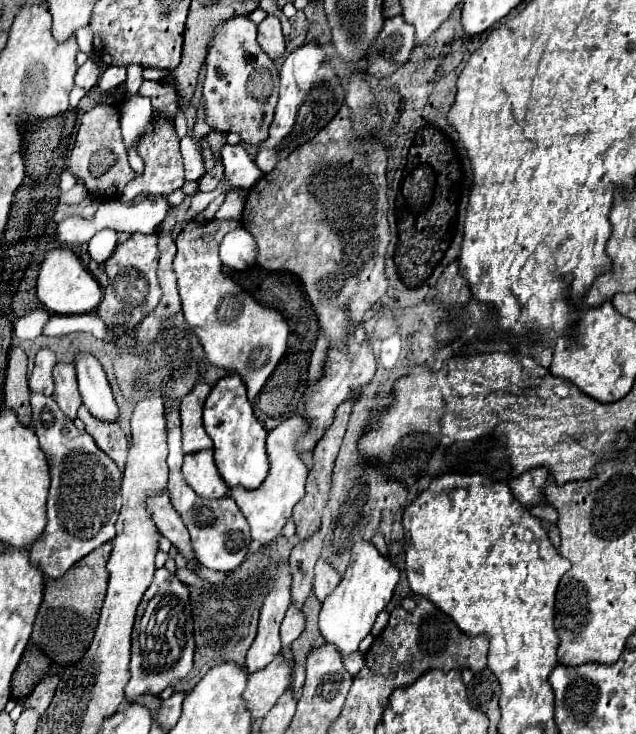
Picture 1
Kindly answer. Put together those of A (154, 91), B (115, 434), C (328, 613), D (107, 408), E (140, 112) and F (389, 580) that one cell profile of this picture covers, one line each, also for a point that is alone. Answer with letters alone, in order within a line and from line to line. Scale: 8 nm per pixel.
A
B
C F
D
E

